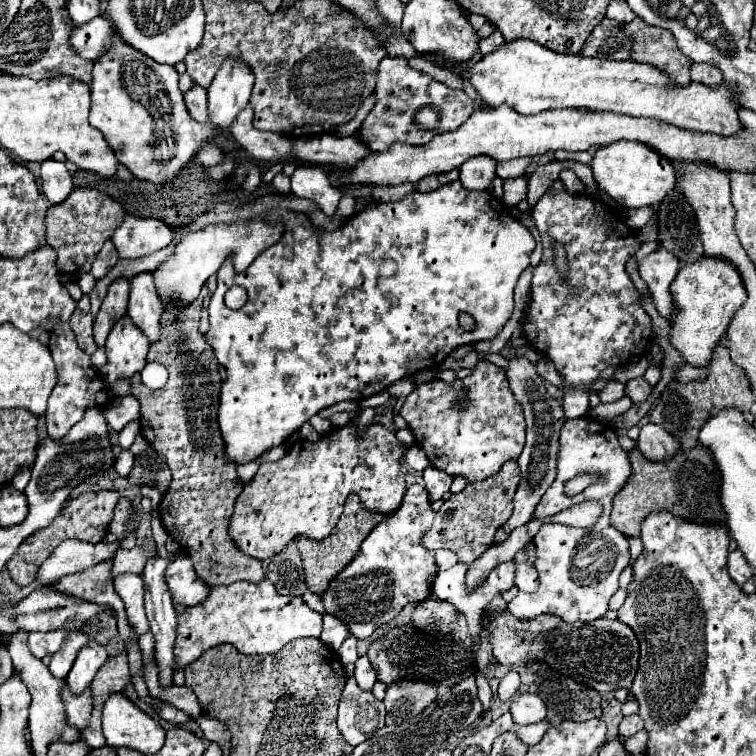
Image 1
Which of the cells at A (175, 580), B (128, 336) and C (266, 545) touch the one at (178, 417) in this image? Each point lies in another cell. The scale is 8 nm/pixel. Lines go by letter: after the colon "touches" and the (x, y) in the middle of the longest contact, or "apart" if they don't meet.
A: touches (194, 569)
B: touches (147, 353)
C: touches (231, 535)

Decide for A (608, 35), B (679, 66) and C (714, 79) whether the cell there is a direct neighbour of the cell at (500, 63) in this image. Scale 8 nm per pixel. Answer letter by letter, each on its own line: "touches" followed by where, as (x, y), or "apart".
A: touches (605, 58)
B: touches (663, 72)
C: touches (707, 85)

